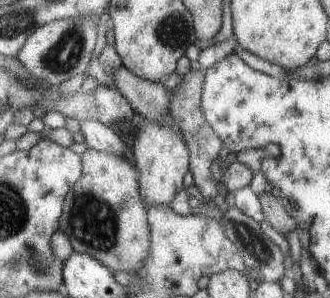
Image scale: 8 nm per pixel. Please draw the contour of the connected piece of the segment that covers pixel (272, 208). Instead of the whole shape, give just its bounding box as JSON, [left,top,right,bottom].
[259,192,299,237]

